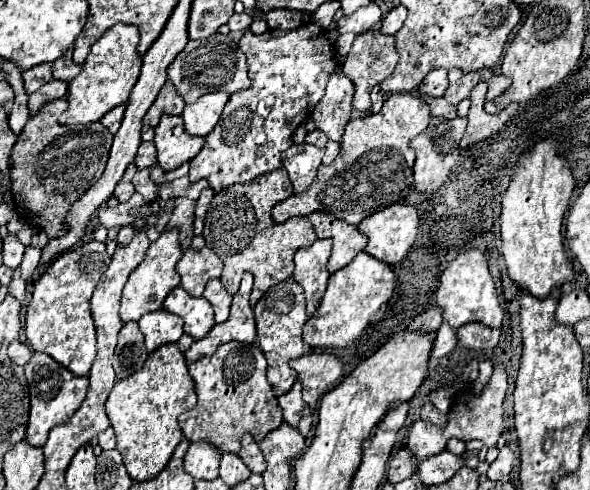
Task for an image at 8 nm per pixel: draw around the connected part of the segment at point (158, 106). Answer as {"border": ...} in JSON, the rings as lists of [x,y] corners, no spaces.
{"border":[[[169,81],[161,87],[157,99],[153,101],[153,105],[149,107],[149,111],[143,117],[143,125],[147,127],[155,127],[161,119],[161,115],[181,115],[185,103],[183,97],[177,95],[177,91],[173,89],[173,85],[169,85]]]}

